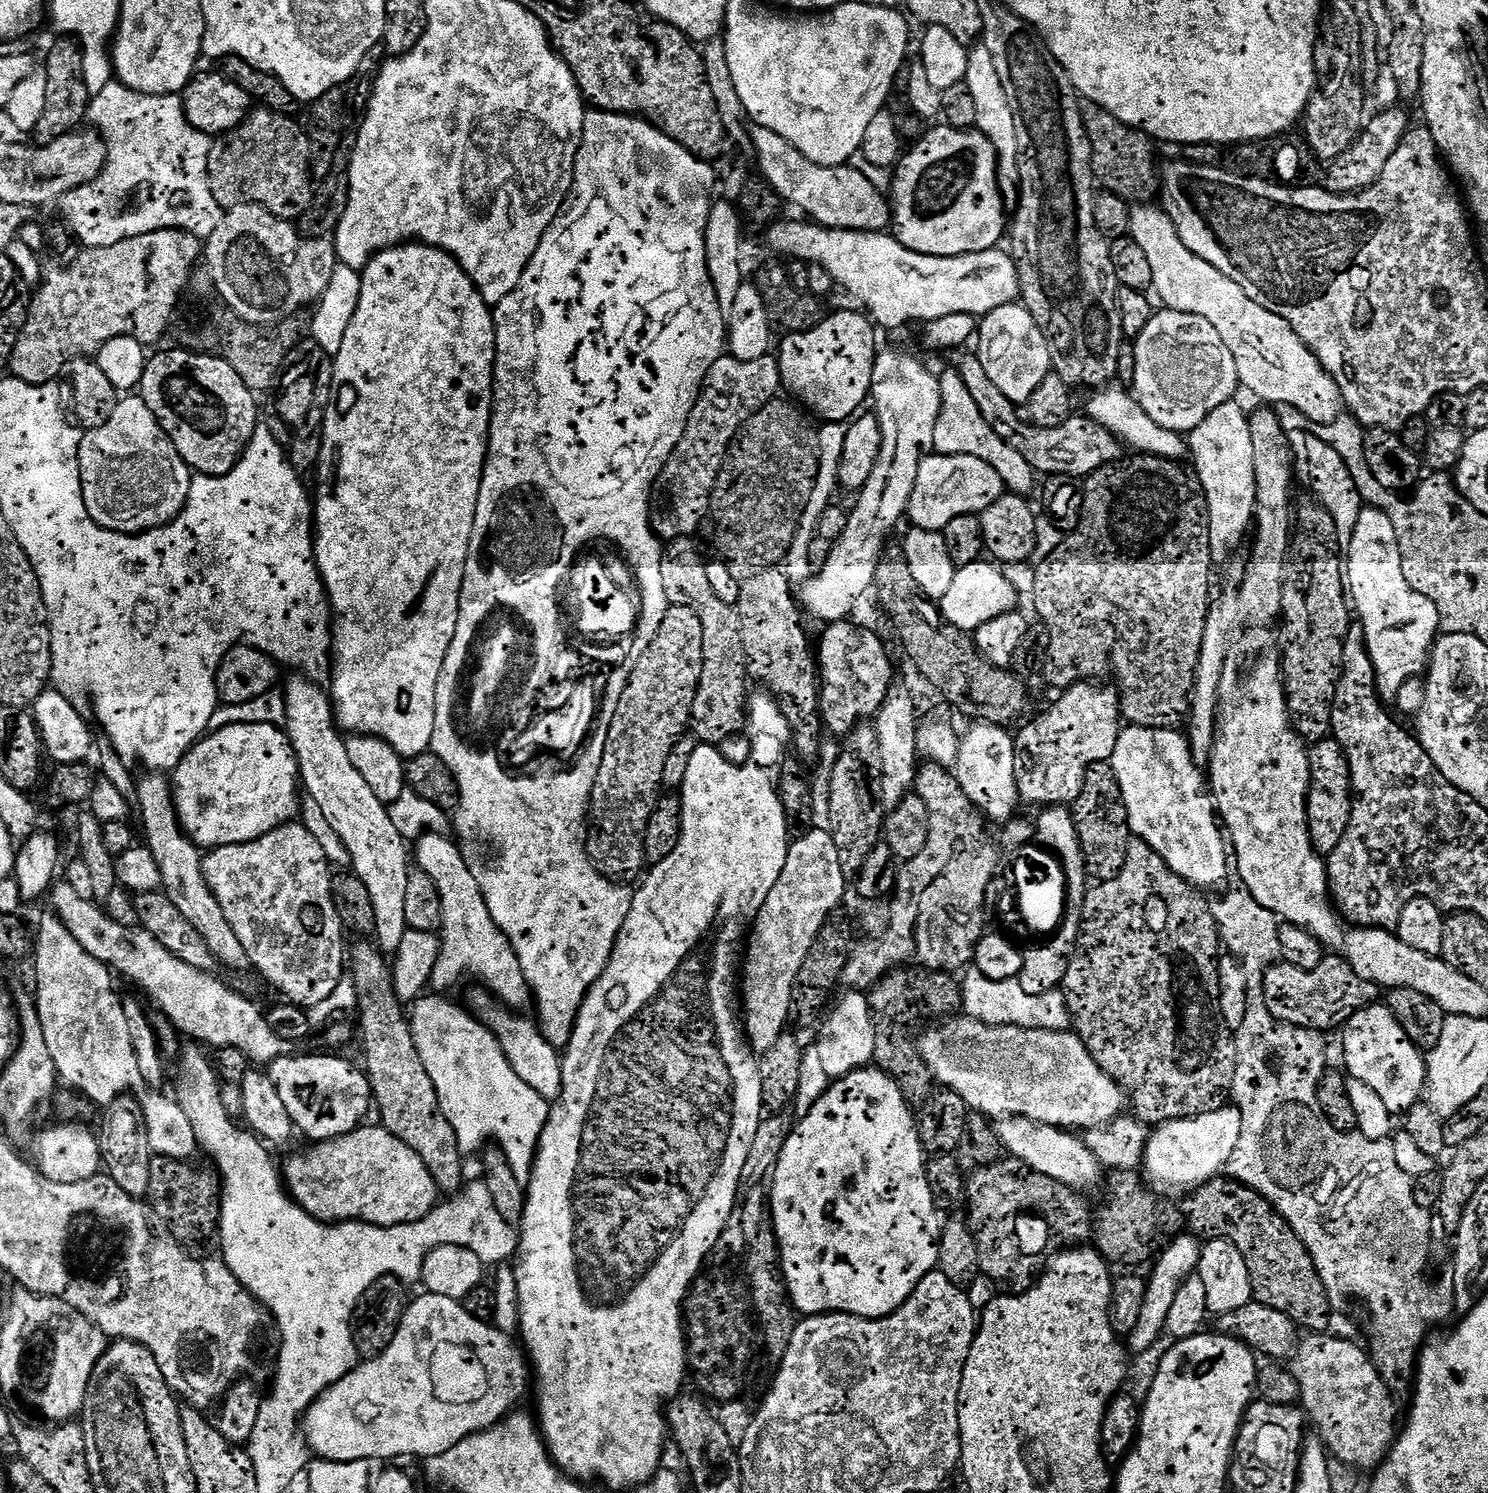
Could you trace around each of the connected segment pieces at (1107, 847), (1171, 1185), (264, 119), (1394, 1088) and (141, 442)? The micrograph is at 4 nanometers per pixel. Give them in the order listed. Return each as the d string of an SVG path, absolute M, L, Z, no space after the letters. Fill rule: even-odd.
M1111 763L1091 764L1088 767L1082 790L1070 811L1076 823L1080 845L1084 851L1084 867L1087 868L1089 877L1096 882L1114 879L1122 866L1126 866L1130 829L1122 790L1118 786L1118 778Z
M1212 1115L1191 1116L1190 1118L1186 1118L1185 1120L1171 1120L1169 1124L1159 1125L1159 1127L1157 1127L1153 1132L1147 1137L1147 1143L1143 1146L1143 1159L1145 1161L1152 1160L1152 1169L1149 1170L1148 1176L1146 1172L1147 1181L1151 1184L1151 1187L1160 1194L1163 1194L1163 1192L1184 1192L1183 1194L1191 1194L1195 1192L1197 1188L1201 1188L1201 1186L1206 1182L1217 1179L1217 1177L1219 1177L1221 1173L1225 1171L1225 1169L1227 1169L1228 1159L1230 1158L1230 1154L1232 1153L1232 1148L1234 1146L1238 1146L1238 1138L1241 1134L1241 1128L1240 1126L1235 1127L1232 1132L1227 1133L1226 1139L1228 1139L1228 1141L1226 1142L1226 1144L1216 1144L1220 1140L1222 1129L1218 1126L1214 1126L1214 1118L1212 1117Z
M257 107L234 130L224 133L213 143L208 155L208 181L214 202L218 202L220 208L227 210L243 204L257 204L270 210L270 214L293 222L306 214L306 210L312 206L314 195L312 151L307 132L296 122L291 116Z
M1369 1006L1356 1012L1342 1029L1344 1035L1344 1064L1347 1075L1358 1082L1366 1082L1375 1090L1386 1110L1406 1114L1421 1103L1426 1092L1428 1066L1423 1051L1406 1034L1387 1006Z
M138 394L117 399L106 426L84 432L78 458L86 510L98 526L111 532L139 534L160 528L188 504L194 473Z

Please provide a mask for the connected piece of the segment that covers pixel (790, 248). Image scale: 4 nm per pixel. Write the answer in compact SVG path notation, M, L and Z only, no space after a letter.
M783 220L767 229L769 246L784 256L797 256L800 260L809 260L809 265L826 269L839 287L841 284L854 299L865 304L867 315L881 329L900 328L911 320L927 322L946 318L946 314L970 314L983 318L998 310L998 306L1017 303L1022 296L1020 271L1016 269L1015 259L1009 253L1007 256L1000 252L999 247L961 256L923 256L902 246L899 239L887 231L855 232L845 228L823 228L815 222L803 224L800 220Z

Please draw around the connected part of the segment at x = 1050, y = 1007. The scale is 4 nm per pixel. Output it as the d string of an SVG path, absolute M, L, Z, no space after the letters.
M975 970L969 971L968 977L962 980L962 1012L965 1016L972 1016L975 1020L981 1020L987 1024L997 1024L998 1026L1018 1026L1019 1028L1045 1028L1051 1032L1067 1032L1072 1028L1072 1015L1068 1012L1068 1003L1063 991L1057 990L1046 994L1026 994L1022 990L1019 979L1003 980L994 982L986 978L986 974Z

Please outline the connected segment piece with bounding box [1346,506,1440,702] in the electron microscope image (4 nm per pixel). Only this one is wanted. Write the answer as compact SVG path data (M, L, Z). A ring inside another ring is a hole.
M1365 507L1358 518L1358 526L1354 526L1352 540L1346 546L1346 588L1355 615L1356 612L1360 615L1357 616L1358 623L1364 627L1364 641L1376 671L1376 691L1385 701L1395 701L1408 681L1415 681L1425 675L1433 644L1440 632L1440 619L1438 606L1434 606L1426 594L1418 594L1418 590L1406 582L1406 574L1402 574L1402 554L1394 522L1390 522L1390 518L1380 508Z

